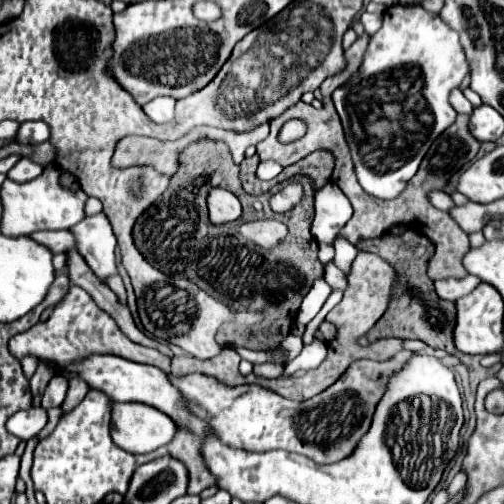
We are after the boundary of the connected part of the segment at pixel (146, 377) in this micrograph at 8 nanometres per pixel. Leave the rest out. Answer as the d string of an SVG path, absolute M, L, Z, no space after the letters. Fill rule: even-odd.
M91 355L91 357L85 357L85 361L75 361L75 365L69 365L65 369L61 369L59 373L67 379L75 379L75 377L83 379L91 389L109 393L109 397L113 401L139 401L139 403L157 407L159 411L167 413L175 423L187 425L195 433L201 433L201 437L203 437L203 429L209 429L209 425L205 421L199 421L197 417L193 417L187 411L181 393L171 385L167 375L161 373L161 369L155 369L151 365L133 363L133 361L115 357L115 355Z

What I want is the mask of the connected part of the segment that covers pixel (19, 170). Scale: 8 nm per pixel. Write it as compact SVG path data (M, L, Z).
M21 157L11 167L11 171L7 173L7 177L13 179L13 181L17 181L17 183L25 183L25 181L31 181L31 179L39 177L41 171L43 171L43 167L39 167L35 161L31 161L29 157Z

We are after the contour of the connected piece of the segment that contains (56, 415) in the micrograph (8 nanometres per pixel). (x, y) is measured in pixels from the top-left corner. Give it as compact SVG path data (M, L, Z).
M61 407L51 408L47 410L48 414L48 423L47 425L39 432L37 435L37 439L41 441L41 439L45 439L48 435L50 435L55 427L57 426L61 416L63 414Z

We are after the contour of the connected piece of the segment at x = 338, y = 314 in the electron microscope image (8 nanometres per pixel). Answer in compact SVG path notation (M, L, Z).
M359 251L351 266L351 275L347 279L343 301L327 313L327 321L331 321L343 333L349 333L351 339L359 339L385 313L387 303L391 299L393 281L395 281L395 269L387 265L387 261L383 261L376 253Z

